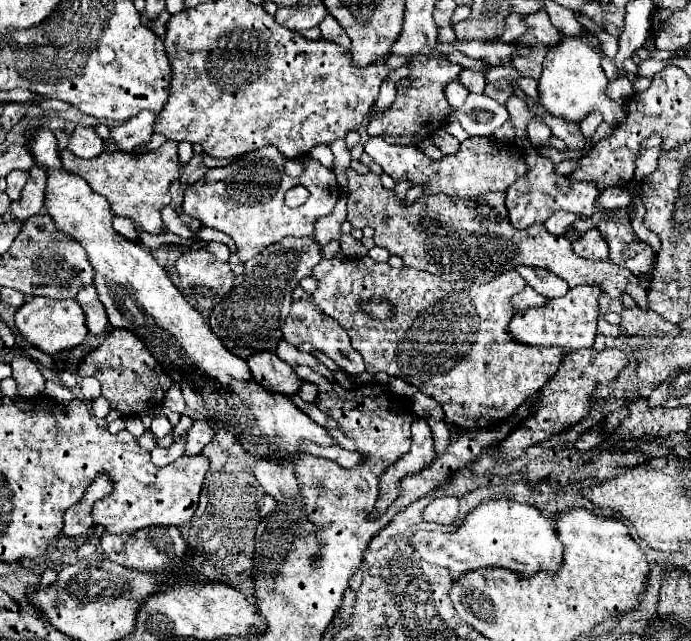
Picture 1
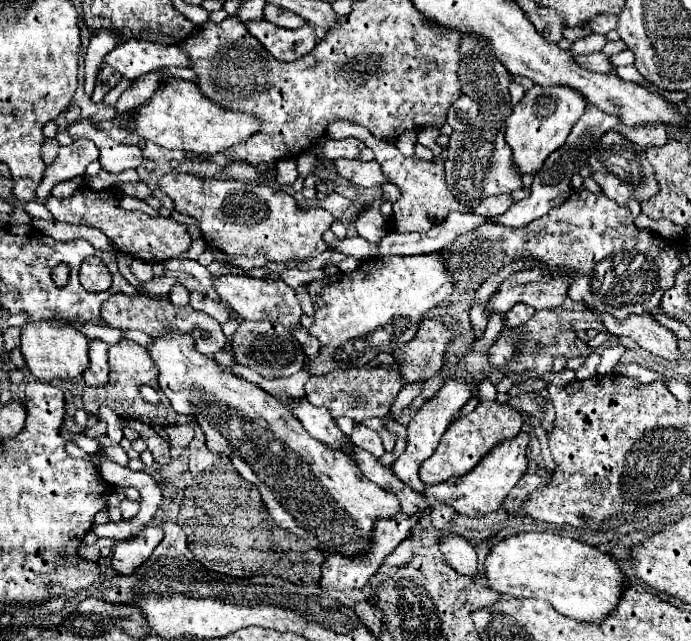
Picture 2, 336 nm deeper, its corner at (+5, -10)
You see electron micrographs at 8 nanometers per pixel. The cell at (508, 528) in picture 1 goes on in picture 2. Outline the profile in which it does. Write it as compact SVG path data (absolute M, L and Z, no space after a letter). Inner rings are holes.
M522 532L498 542L486 558L486 576L488 586L504 596L540 598L550 602L562 616L596 624L618 608L620 596L630 586L620 560L612 554L548 532Z

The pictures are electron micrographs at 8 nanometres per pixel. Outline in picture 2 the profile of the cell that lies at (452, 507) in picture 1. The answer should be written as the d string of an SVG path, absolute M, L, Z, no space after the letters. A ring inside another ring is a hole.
M444 536L440 540L440 552L446 556L448 564L462 576L478 576L478 556L474 546L470 546L460 536Z

